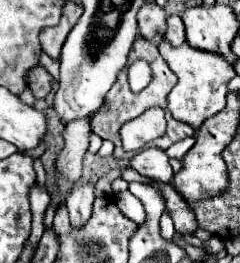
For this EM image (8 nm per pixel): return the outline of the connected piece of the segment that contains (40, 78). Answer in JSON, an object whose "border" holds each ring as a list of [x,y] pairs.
{"border":[[[36,67],[36,69],[30,71],[28,85],[30,85],[36,99],[44,99],[52,89],[52,77],[44,67]]]}

